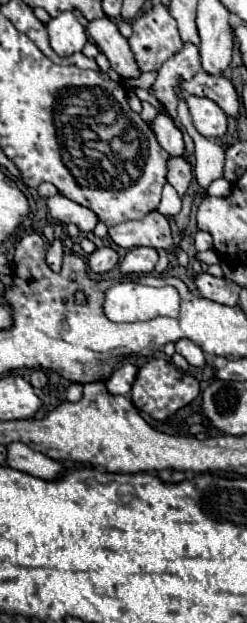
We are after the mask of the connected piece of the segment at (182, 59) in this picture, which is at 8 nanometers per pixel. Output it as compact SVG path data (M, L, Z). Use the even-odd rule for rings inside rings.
M185 43L183 51L179 51L179 55L175 55L167 63L163 63L163 67L157 71L157 79L149 87L149 93L163 103L163 107L167 109L171 119L175 119L175 121L179 119L177 117L179 95L175 93L175 89L181 87L181 81L195 77L199 71L201 71L199 49L193 43Z

